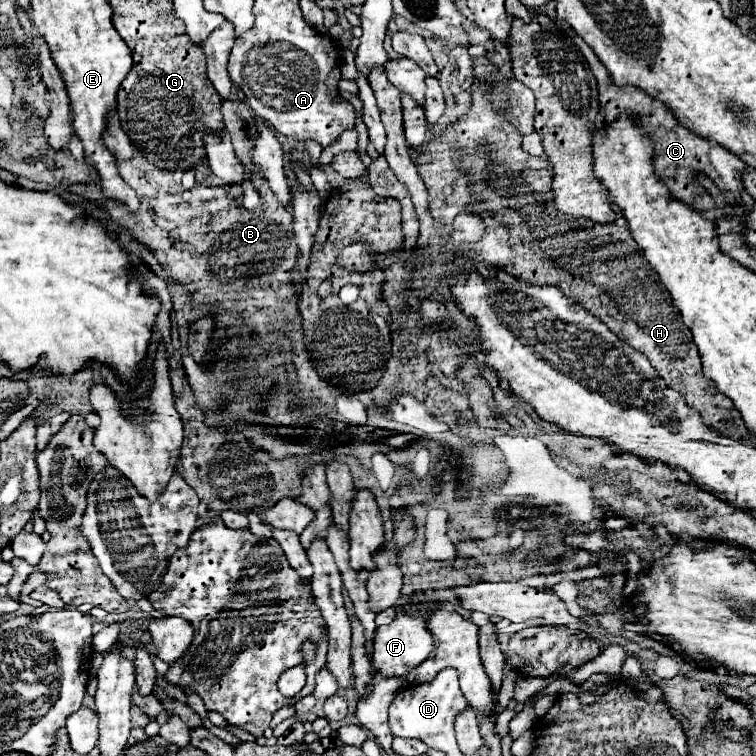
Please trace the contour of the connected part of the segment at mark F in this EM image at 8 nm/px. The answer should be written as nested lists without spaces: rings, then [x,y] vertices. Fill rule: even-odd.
[[[406,603],[394,605],[396,617],[390,625],[378,627],[372,645],[372,665],[386,677],[400,677],[418,667],[434,649],[432,631],[426,627],[432,611],[440,609],[438,603]]]

